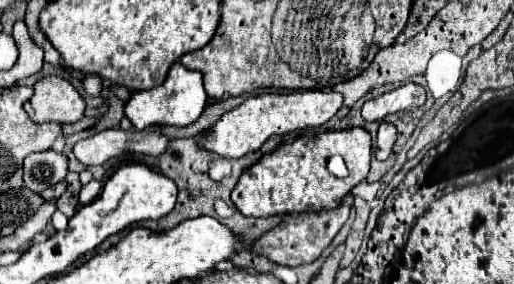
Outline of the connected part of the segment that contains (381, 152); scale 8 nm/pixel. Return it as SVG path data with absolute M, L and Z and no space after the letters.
M381 123L379 125L379 135L377 135L377 151L375 151L375 157L379 161L385 161L389 155L391 155L391 149L395 145L395 139L397 139L397 129L393 123Z

